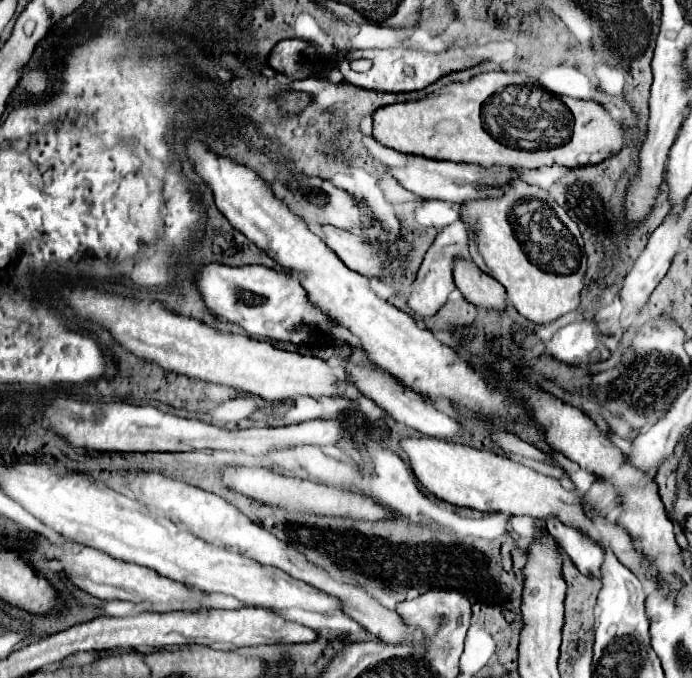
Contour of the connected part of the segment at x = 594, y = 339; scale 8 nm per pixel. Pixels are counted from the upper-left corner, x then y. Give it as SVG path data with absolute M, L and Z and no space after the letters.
M573 321L561 327L549 341L545 341L545 355L551 355L555 361L567 365L589 365L597 361L605 361L609 357L609 349L599 343L607 333L599 331L595 321Z

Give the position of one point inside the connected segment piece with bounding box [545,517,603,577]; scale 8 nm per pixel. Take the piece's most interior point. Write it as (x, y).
(586, 554)

